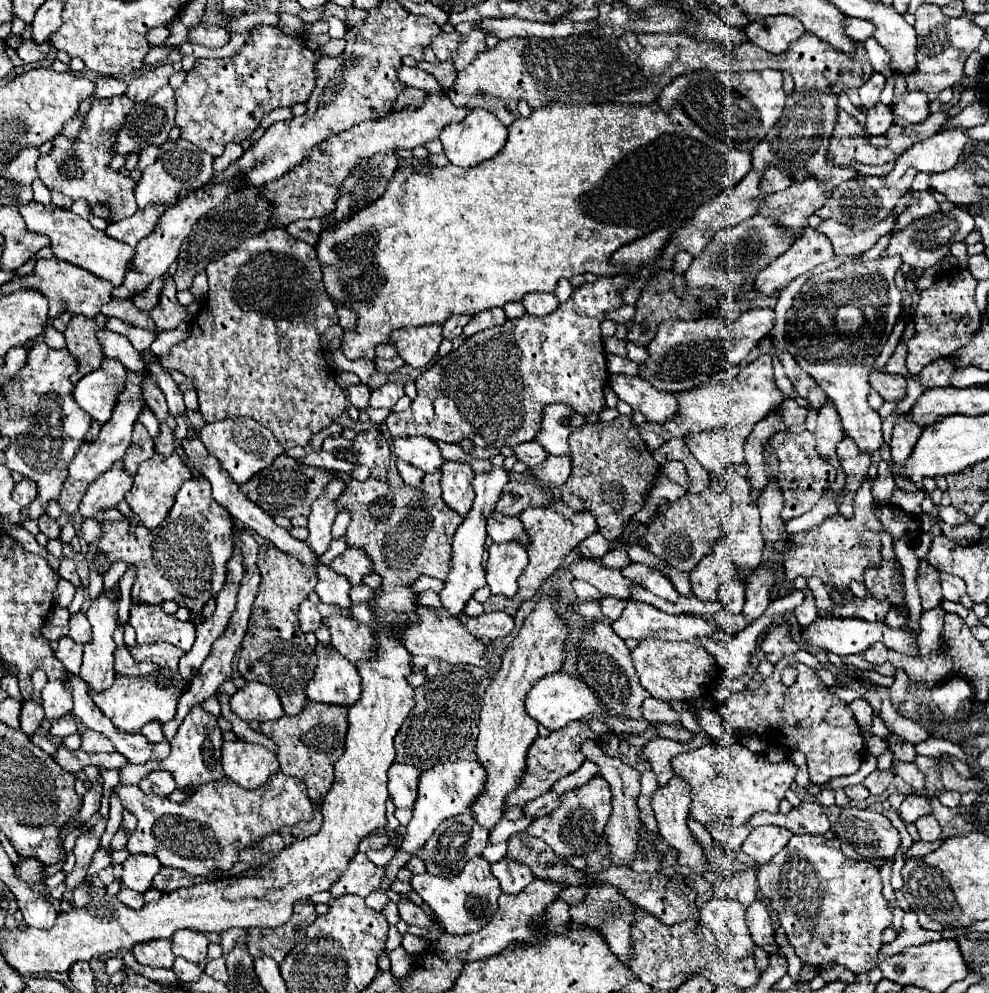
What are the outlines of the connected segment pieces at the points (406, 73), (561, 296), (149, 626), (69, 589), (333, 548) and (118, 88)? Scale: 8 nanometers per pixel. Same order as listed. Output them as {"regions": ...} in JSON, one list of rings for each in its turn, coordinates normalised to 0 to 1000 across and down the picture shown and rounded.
{"regions":[[[[406,67],[402,78],[413,88],[421,88],[421,90],[427,90],[431,94],[445,94],[445,86],[439,80],[439,76],[427,72],[425,67]]],[[[566,281],[564,287],[562,287],[560,297],[562,297],[562,301],[564,301],[566,305],[570,305],[570,303],[574,303],[574,299],[578,297],[578,293],[580,293],[580,289],[576,287],[576,283],[574,283],[574,281]]],[[[135,607],[131,613],[131,629],[138,633],[140,648],[174,648],[192,656],[198,644],[196,627],[166,617],[162,609]]],[[[61,583],[61,589],[57,592],[57,597],[55,597],[57,609],[69,611],[75,602],[76,596],[77,594],[74,589],[71,589],[71,587],[65,585],[65,583]]],[[[344,541],[344,543],[337,543],[332,555],[324,560],[324,566],[333,569],[342,559],[345,559],[352,549],[350,549],[350,543]]],[[[99,78],[97,80],[97,92],[94,97],[85,102],[81,114],[85,114],[89,110],[89,104],[92,104],[93,100],[109,100],[115,98],[115,96],[125,96],[127,94],[127,88],[129,84],[125,80],[113,80],[113,78]]]]}

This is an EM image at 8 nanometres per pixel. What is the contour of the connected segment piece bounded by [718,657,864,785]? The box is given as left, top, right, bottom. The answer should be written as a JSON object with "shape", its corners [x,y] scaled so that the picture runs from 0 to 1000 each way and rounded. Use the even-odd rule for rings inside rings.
{"shape":[[[803,662],[787,666],[780,681],[764,694],[742,698],[726,712],[726,718],[730,720],[730,730],[738,738],[758,736],[766,742],[777,744],[777,732],[781,732],[783,736],[779,738],[779,744],[783,748],[799,754],[805,752],[815,760],[819,787],[823,791],[833,791],[845,782],[866,778],[874,764],[872,740],[859,712],[849,704],[837,700],[835,690],[829,686],[823,674],[807,668]],[[796,672],[807,677],[807,686],[801,692],[795,692],[790,686],[790,677]]]}

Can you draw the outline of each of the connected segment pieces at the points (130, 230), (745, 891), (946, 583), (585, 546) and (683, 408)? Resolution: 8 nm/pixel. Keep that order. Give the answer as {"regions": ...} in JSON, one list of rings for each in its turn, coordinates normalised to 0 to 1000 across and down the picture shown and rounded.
{"regions":[[[[186,190],[172,204],[160,202],[160,204],[148,206],[146,210],[140,210],[133,219],[123,221],[123,223],[117,223],[117,225],[111,225],[107,229],[107,237],[109,239],[115,239],[117,243],[123,243],[123,245],[127,245],[127,247],[137,250],[143,241],[150,238],[160,229],[160,223],[164,221],[166,212],[170,212],[176,206],[180,206],[182,202],[186,202],[194,194],[198,194],[198,190],[192,190],[192,192]]],[[[756,873],[752,877],[734,879],[728,887],[722,889],[720,897],[724,903],[748,905],[748,909],[756,913],[764,905],[764,897],[766,897],[765,876],[762,873]]],[[[950,577],[950,585],[952,585],[952,599],[959,605],[971,605],[971,601],[977,597],[977,589],[971,581],[954,581],[954,577]]],[[[599,537],[586,547],[586,557],[590,561],[609,561],[615,553],[617,553],[617,547],[607,537]]],[[[768,358],[764,364],[752,370],[744,382],[730,386],[730,400],[728,400],[728,386],[724,386],[724,388],[714,388],[692,396],[684,396],[684,402],[686,402],[686,414],[681,422],[675,422],[669,428],[653,426],[653,446],[659,454],[671,448],[675,442],[692,440],[696,436],[706,436],[724,430],[738,430],[748,426],[762,428],[779,414],[783,414],[793,404],[793,398],[785,392],[779,358]]]]}

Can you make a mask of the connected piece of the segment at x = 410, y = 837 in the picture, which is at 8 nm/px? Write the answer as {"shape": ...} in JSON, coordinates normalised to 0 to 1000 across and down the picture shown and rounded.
{"shape":[[[461,766],[461,768],[447,768],[441,770],[425,780],[425,793],[423,793],[423,805],[419,809],[419,821],[417,827],[411,833],[411,841],[406,845],[406,851],[402,857],[408,857],[413,861],[421,861],[423,855],[431,851],[431,847],[437,843],[439,835],[455,821],[475,819],[475,813],[479,807],[487,801],[491,787],[491,776],[485,770],[485,766]]]}

